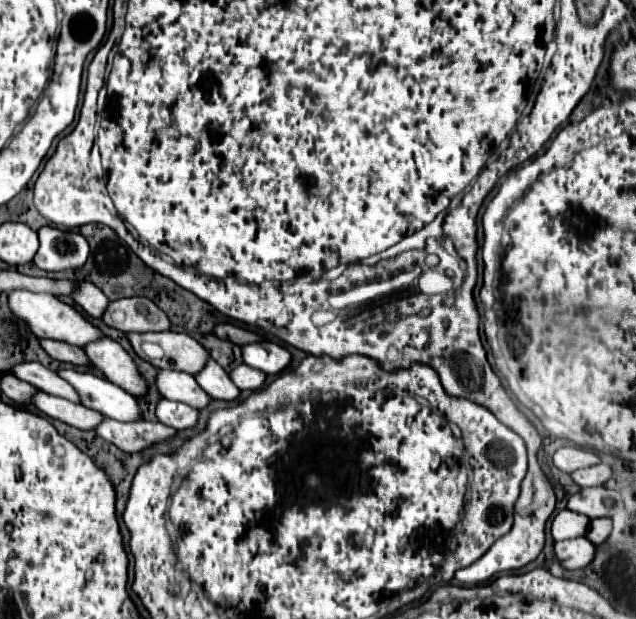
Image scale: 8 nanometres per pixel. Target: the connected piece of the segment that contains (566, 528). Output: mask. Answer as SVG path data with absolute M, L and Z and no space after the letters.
M563 509L557 513L557 517L553 519L553 527L551 527L551 535L555 541L563 541L563 539L573 539L573 537L583 537L587 533L587 525L589 519L587 515Z

